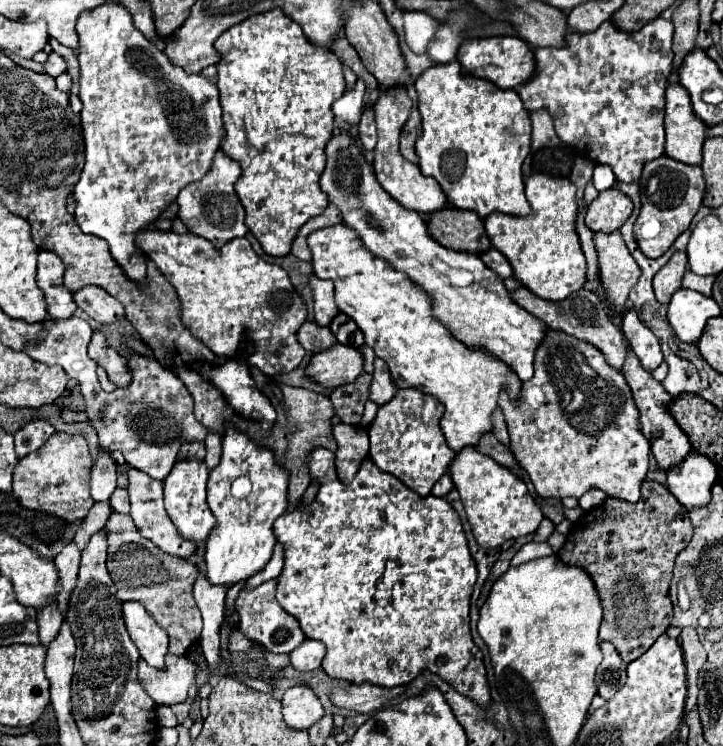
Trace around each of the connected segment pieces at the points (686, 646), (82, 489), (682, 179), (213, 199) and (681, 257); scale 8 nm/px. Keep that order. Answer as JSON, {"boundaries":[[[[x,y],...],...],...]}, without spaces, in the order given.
{"boundaries":[[[[695,629],[681,631],[681,649],[687,665],[687,701],[685,711],[691,711],[697,703],[697,673],[706,663],[706,652]]],[[[53,433],[41,445],[41,451],[33,451],[33,455],[27,455],[17,463],[11,493],[25,509],[53,513],[65,521],[83,519],[95,503],[89,495],[91,465],[93,463],[87,449],[87,441],[81,435]]],[[[661,155],[643,167],[643,175],[637,181],[641,193],[641,213],[635,221],[635,239],[639,249],[647,257],[661,257],[673,241],[689,227],[705,193],[705,181],[699,165],[685,165],[667,155]]],[[[217,149],[211,163],[211,171],[205,173],[201,181],[189,183],[179,191],[175,199],[175,203],[179,205],[179,219],[185,223],[185,227],[191,233],[205,237],[209,241],[217,241],[217,243],[225,243],[235,237],[243,237],[247,233],[247,227],[243,223],[245,211],[233,189],[239,175],[241,175],[239,163],[233,159],[227,159],[227,155],[221,149]]],[[[675,251],[673,257],[653,277],[653,289],[659,303],[669,303],[671,295],[681,289],[681,279],[687,269],[687,253]]]]}

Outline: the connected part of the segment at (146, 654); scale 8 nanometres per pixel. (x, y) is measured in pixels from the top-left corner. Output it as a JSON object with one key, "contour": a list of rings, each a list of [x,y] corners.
{"contour":[[[125,601],[123,603],[123,619],[127,625],[127,631],[131,635],[131,641],[137,645],[141,657],[151,667],[165,667],[165,655],[167,655],[167,633],[151,619],[151,615],[145,611],[145,607],[137,601]]]}

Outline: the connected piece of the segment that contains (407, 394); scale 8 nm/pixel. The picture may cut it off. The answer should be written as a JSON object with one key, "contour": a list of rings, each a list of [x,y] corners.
{"contour":[[[409,387],[399,389],[395,397],[381,405],[375,421],[369,425],[369,457],[373,463],[385,471],[401,479],[405,487],[419,493],[421,497],[431,493],[431,487],[439,481],[439,477],[449,469],[455,459],[455,451],[447,445],[443,431],[439,427],[439,419],[443,417],[443,405],[431,397],[429,393]]]}

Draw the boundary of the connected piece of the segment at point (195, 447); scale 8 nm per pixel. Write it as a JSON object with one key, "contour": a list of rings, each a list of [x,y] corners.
{"contour":[[[185,443],[179,451],[179,461],[183,459],[197,459],[197,461],[203,461],[205,457],[205,445],[203,443]]]}

